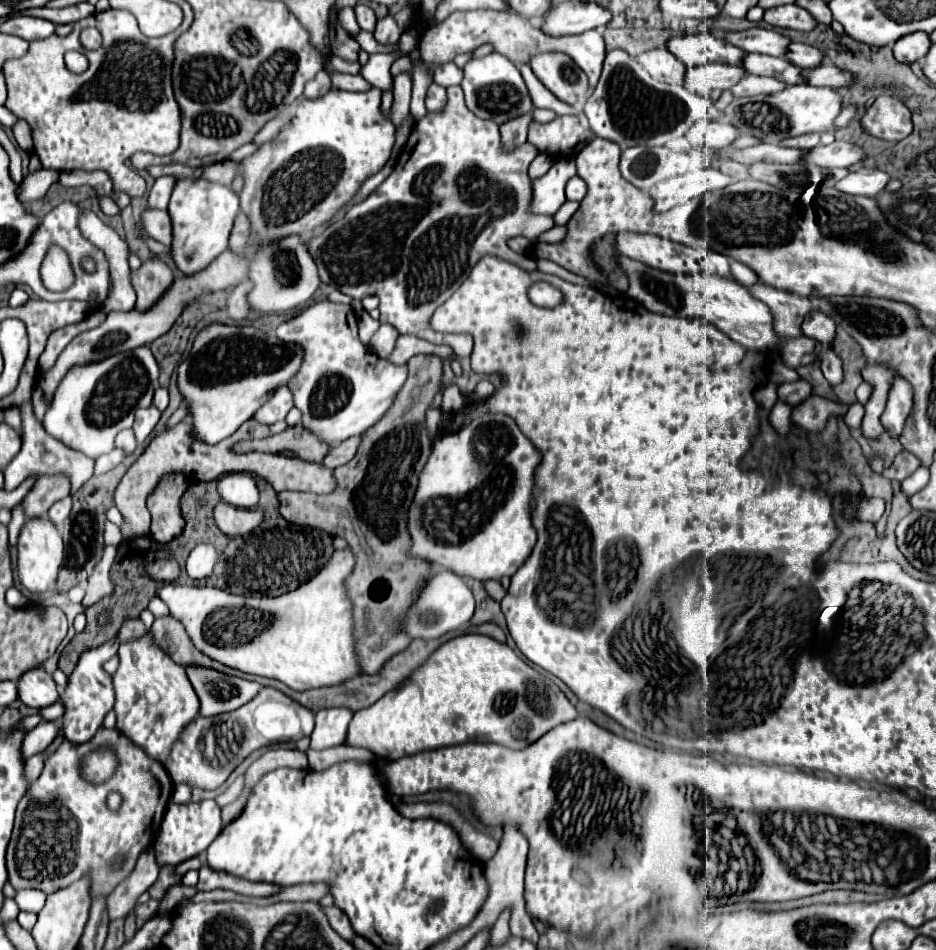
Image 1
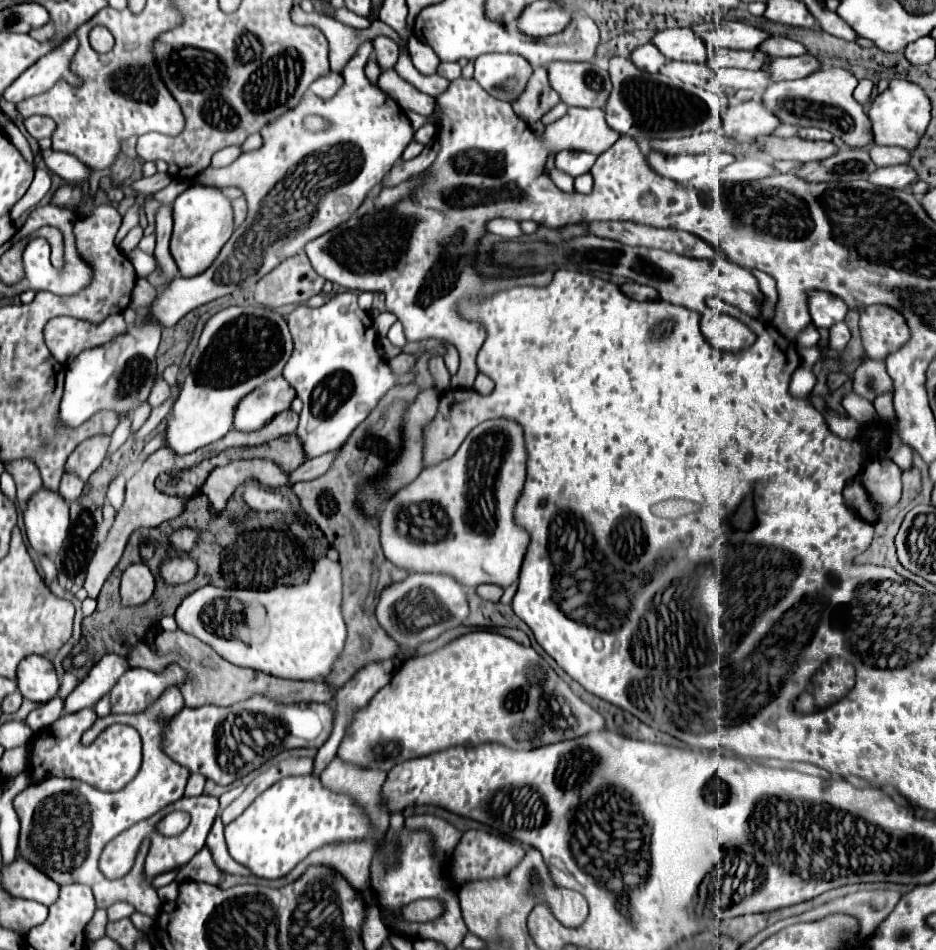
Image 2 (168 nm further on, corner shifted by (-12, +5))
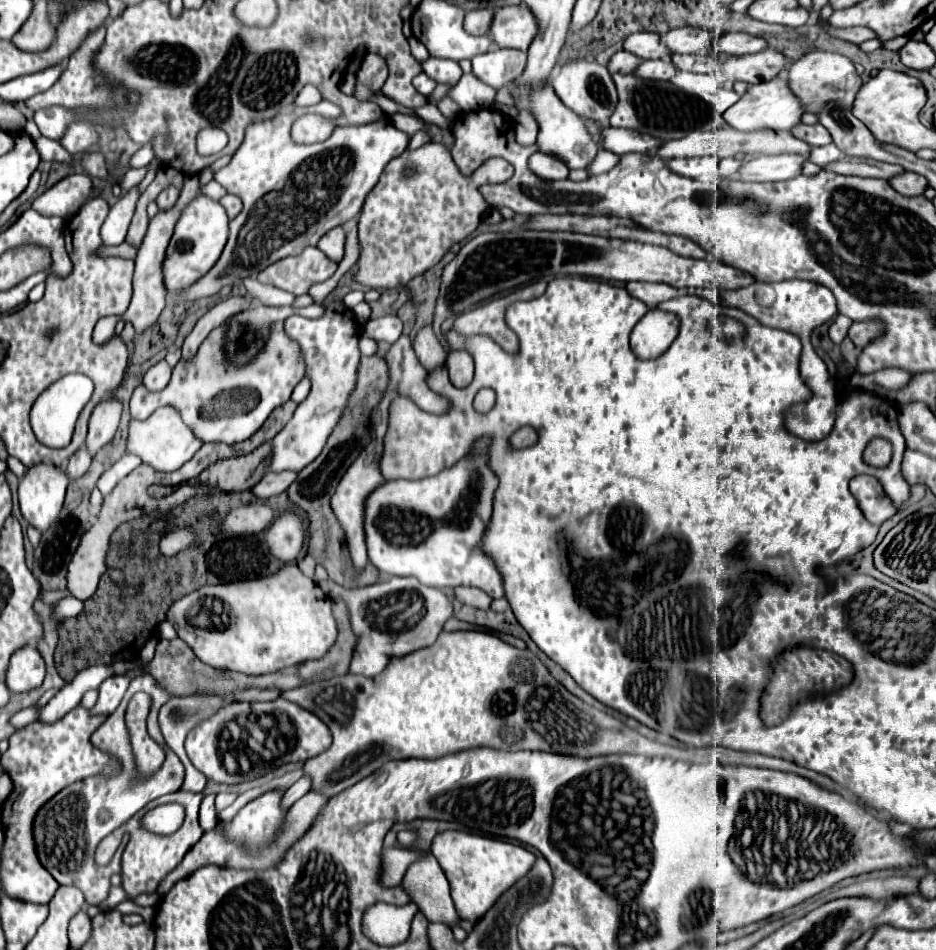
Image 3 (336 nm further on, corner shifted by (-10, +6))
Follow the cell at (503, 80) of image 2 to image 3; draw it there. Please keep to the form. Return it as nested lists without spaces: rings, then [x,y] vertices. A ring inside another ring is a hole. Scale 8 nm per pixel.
[[[496,49],[472,59],[472,73],[486,85],[500,89],[524,73],[526,53],[518,49]]]

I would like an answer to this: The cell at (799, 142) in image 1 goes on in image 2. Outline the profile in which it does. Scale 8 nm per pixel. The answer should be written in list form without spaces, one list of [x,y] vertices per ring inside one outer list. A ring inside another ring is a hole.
[[[800,128],[798,132],[800,138],[806,138],[806,140],[832,140],[832,134],[822,130],[822,128]]]

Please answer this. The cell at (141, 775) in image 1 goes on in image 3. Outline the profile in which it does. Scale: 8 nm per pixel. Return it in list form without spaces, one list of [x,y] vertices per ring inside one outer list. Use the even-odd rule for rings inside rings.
[[[150,675],[134,677],[124,699],[122,699],[122,705],[90,737],[92,745],[100,745],[100,749],[104,749],[104,741],[108,741],[106,749],[110,753],[114,753],[118,759],[122,759],[124,771],[120,773],[120,777],[110,777],[110,779],[88,777],[84,781],[72,783],[66,789],[62,789],[60,793],[56,793],[50,801],[46,801],[34,817],[32,833],[34,833],[34,843],[36,843],[36,853],[38,853],[40,863],[46,867],[46,871],[60,885],[78,887],[90,905],[100,905],[108,897],[110,887],[112,887],[110,877],[114,873],[120,873],[116,869],[118,865],[114,865],[114,863],[110,863],[108,867],[98,867],[94,863],[94,851],[96,851],[98,843],[106,835],[110,835],[114,829],[118,829],[122,823],[126,823],[146,803],[154,801],[156,797],[162,797],[166,793],[178,791],[182,787],[182,781],[184,781],[184,765],[180,763],[180,759],[172,751],[166,753],[166,761],[158,771],[150,773],[146,779],[138,779],[138,769],[136,769],[136,763],[132,759],[130,733],[126,727],[126,707],[128,707],[128,701],[138,691],[144,691],[152,697],[154,713],[164,703],[168,703],[172,699],[172,695],[154,677],[150,677]]]

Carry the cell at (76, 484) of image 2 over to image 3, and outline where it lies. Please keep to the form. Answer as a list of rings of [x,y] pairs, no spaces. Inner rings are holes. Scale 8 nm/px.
[[[78,449],[78,451],[72,455],[72,459],[68,461],[68,465],[66,465],[66,475],[68,475],[68,479],[72,479],[72,481],[80,479],[80,477],[88,471],[90,461],[92,461],[92,459],[88,457],[88,453],[84,453],[84,449]]]

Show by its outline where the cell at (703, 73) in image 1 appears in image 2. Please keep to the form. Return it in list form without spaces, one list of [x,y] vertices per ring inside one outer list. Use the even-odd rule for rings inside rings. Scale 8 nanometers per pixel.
[[[668,62],[662,68],[662,74],[670,76],[670,78],[678,78],[682,82],[690,82],[690,84],[704,84],[710,78],[710,68],[706,64],[694,64],[694,62]]]

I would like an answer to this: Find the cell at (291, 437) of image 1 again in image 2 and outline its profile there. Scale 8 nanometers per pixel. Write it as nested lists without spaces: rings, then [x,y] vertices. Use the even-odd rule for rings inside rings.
[[[296,434],[282,436],[282,438],[276,438],[276,440],[266,442],[262,446],[254,446],[254,448],[230,448],[230,450],[224,450],[222,454],[218,454],[210,460],[204,460],[202,462],[202,484],[214,468],[226,466],[228,462],[234,462],[234,460],[262,458],[262,460],[276,462],[284,472],[296,470],[296,466],[300,466],[306,460],[306,456],[304,456],[302,444],[294,436]]]

